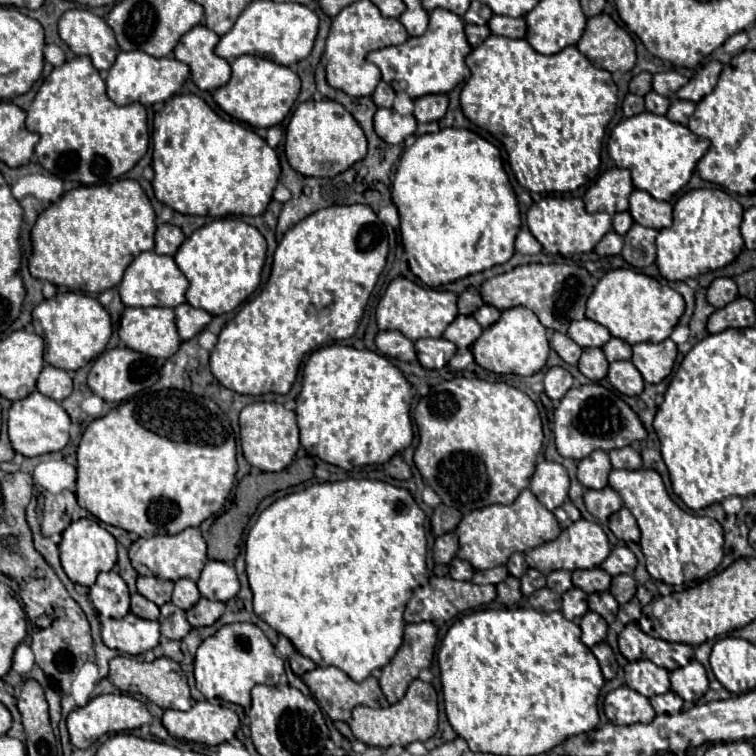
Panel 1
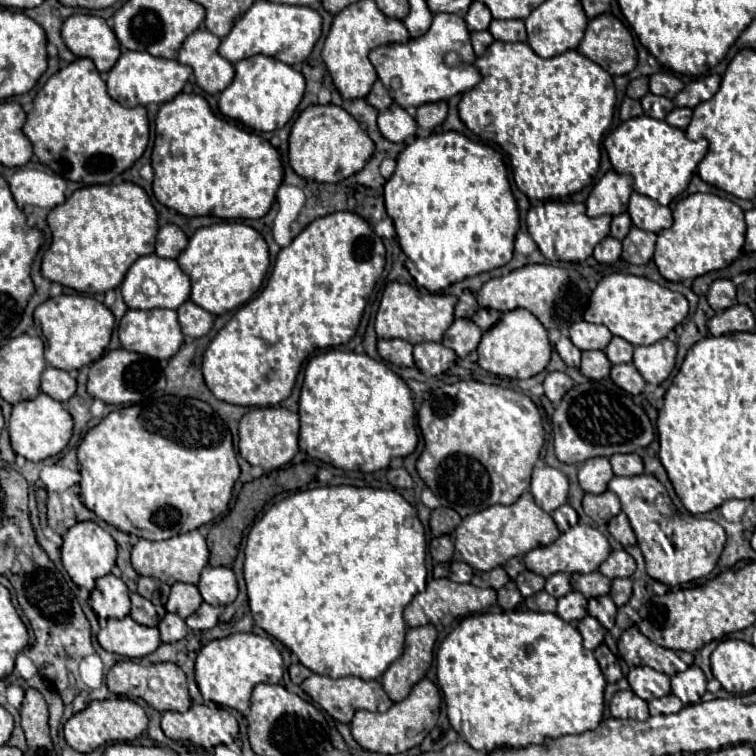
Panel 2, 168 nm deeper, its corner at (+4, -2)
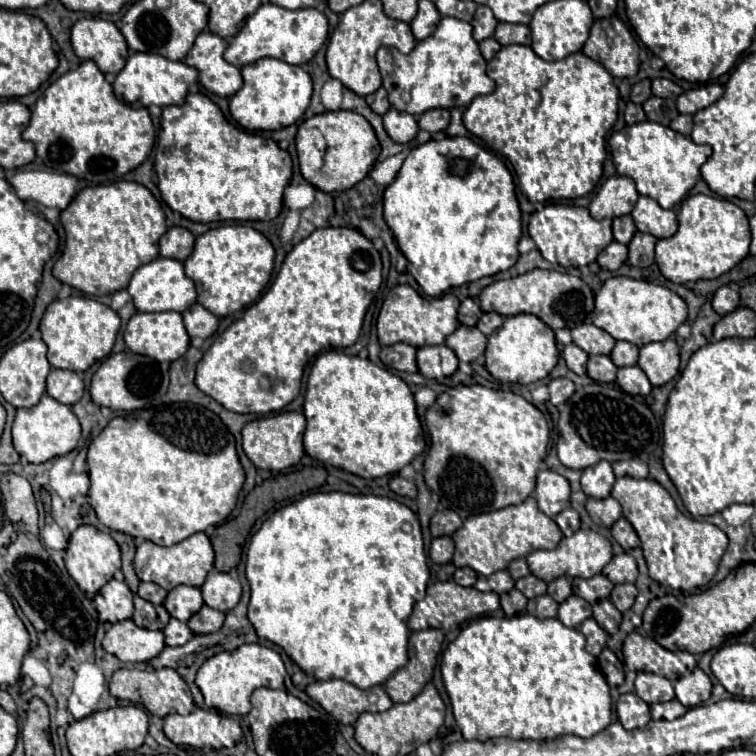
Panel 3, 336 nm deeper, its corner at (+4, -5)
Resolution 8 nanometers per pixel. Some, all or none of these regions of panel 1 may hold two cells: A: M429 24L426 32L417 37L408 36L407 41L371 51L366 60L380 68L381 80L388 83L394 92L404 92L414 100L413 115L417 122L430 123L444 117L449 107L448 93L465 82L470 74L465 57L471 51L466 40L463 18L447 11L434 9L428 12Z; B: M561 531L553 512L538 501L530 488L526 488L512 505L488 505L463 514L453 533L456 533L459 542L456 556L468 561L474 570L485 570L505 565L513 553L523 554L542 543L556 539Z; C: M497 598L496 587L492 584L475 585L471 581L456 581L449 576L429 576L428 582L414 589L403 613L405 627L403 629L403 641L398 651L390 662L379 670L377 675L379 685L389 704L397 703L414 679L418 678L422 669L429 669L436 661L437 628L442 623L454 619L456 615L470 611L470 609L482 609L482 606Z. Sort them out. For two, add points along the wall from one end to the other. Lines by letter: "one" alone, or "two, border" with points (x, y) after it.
A: two, border (446, 94), (430, 93), (413, 99)
B: one
C: two, border (405, 624), (430, 620), (437, 627)

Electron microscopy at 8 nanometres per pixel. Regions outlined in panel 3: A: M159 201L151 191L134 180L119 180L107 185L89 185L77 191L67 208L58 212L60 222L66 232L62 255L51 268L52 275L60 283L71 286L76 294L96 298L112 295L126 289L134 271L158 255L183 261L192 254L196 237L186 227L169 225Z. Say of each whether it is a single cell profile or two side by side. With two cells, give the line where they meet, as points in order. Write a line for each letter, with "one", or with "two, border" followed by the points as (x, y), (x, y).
A: two, border (169, 225), (157, 242), (159, 254)

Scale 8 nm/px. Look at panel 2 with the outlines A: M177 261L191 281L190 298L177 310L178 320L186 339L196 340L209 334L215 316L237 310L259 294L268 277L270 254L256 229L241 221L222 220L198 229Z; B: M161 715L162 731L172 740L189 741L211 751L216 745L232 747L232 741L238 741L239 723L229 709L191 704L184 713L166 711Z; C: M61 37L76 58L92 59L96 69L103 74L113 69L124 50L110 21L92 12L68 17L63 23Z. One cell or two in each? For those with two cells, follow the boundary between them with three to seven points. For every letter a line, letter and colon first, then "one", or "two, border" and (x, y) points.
A: two, border (189, 300), (191, 299), (199, 304), (214, 316)
B: one
C: one

